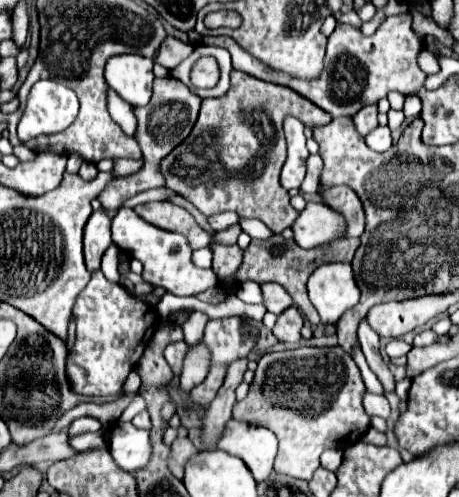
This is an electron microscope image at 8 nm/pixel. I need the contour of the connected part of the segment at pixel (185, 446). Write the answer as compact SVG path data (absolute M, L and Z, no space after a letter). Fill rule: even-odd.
M176 439L176 443L172 443L172 455L170 455L170 471L182 479L184 477L184 467L190 461L190 457L198 453L198 449L190 443L190 439Z

